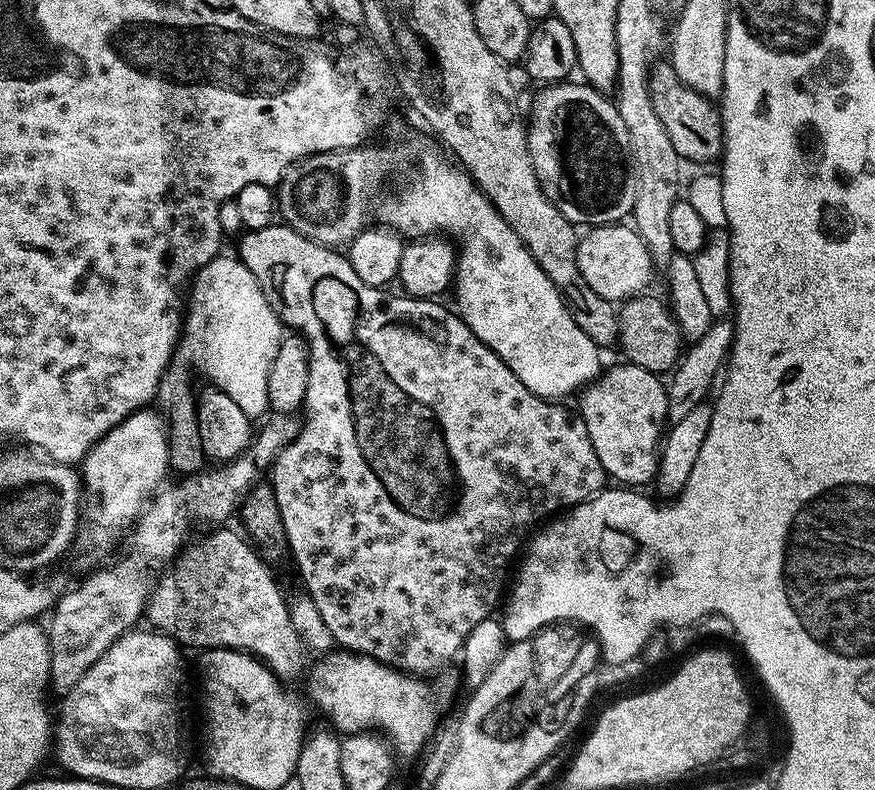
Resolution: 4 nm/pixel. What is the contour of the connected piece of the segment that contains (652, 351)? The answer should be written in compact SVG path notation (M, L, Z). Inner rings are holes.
M649 294L635 295L619 305L620 334L618 348L624 351L623 359L657 374L668 374L677 367L682 356L680 327L663 299L655 300ZM665 372L665 373L664 373Z

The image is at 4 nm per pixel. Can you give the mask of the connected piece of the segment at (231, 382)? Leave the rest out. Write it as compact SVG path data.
M218 255L196 273L186 300L186 319L182 336L182 344L183 347L188 347L189 358L206 375L212 376L211 383L230 394L230 398L234 398L234 402L242 406L247 416L260 418L269 411L268 371L274 362L274 354L278 354L282 325L270 302L262 294L254 274L250 274L250 270L246 270L246 266L235 255Z

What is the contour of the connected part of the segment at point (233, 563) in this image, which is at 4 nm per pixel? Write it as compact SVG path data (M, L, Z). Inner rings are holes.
M220 526L209 532L212 533L201 540L193 544L191 541L163 573L165 576L155 581L146 605L146 620L153 629L171 636L181 646L189 644L195 650L237 648L263 660L281 681L294 679L300 671L305 671L306 652L298 630L294 630L294 622L290 622L289 601L284 600L271 570L260 561L261 553L239 531L231 532L228 526Z

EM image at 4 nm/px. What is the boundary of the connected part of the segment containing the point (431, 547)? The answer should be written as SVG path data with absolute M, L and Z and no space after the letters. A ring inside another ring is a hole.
M455 311L444 316L442 322L446 328L444 334L448 336L440 340L438 346L416 334L408 334L396 328L390 328L390 332L376 332L384 334L380 336L380 342L376 340L376 354L382 358L386 370L392 374L392 378L394 370L396 374L400 370L400 376L404 372L404 380L400 380L400 386L392 386L392 394L384 392L382 400L372 398L370 388L366 388L370 386L368 382L346 382L346 376L340 374L334 366L330 366L330 374L322 372L318 366L310 368L310 380L306 382L306 398L302 405L304 416L302 415L300 432L278 453L270 469L270 483L278 502L278 510L282 514L287 551L292 551L296 572L304 583L303 591L312 599L314 606L318 606L318 614L322 614L322 622L326 622L326 630L330 630L333 641L345 652L369 656L386 666L397 668L399 672L407 672L409 676L421 678L431 677L431 672L439 673L439 668L447 660L452 660L455 656L457 659L470 630L474 630L478 622L489 619L495 613L492 611L495 610L496 603L498 608L505 591L504 579L507 576L509 579L510 576L508 563L512 559L512 563L517 559L522 545L529 539L533 529L541 522L563 513L576 504L581 504L583 500L592 499L606 487L604 467L594 452L590 434L586 430L586 422L581 418L579 411L567 412L563 408L563 403L544 400L541 396L534 395L526 386L522 386L514 370L510 370L510 366L506 366L506 362L502 362L502 358L498 358L494 350L487 348ZM346 386L350 388L348 392L360 394L348 400L348 396L344 396Z

